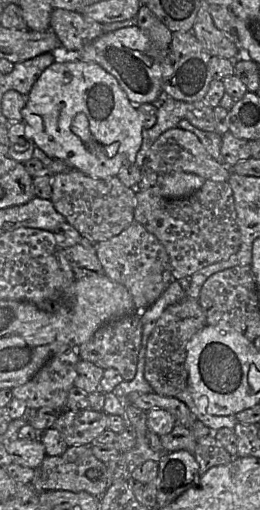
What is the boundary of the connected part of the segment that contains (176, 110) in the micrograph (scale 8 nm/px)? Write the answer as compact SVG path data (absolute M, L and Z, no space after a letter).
M167 97L157 108L156 124L150 129L143 129L142 144L137 153L135 165L141 170L144 160L152 145L165 131L177 128L179 122L184 119L187 103Z

